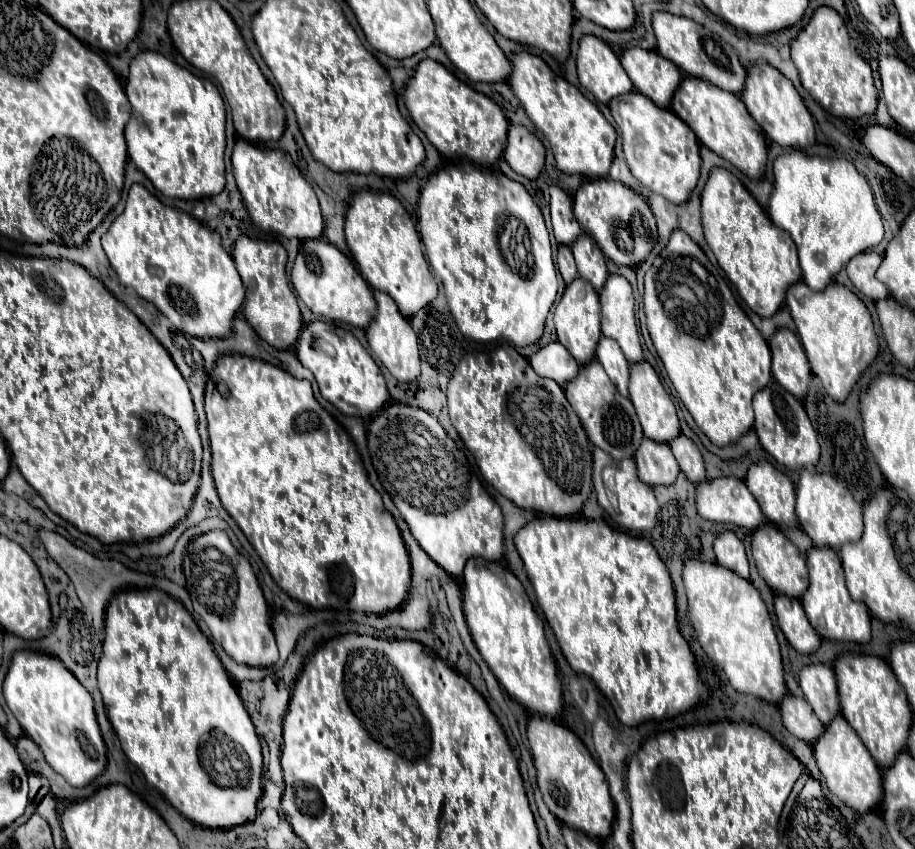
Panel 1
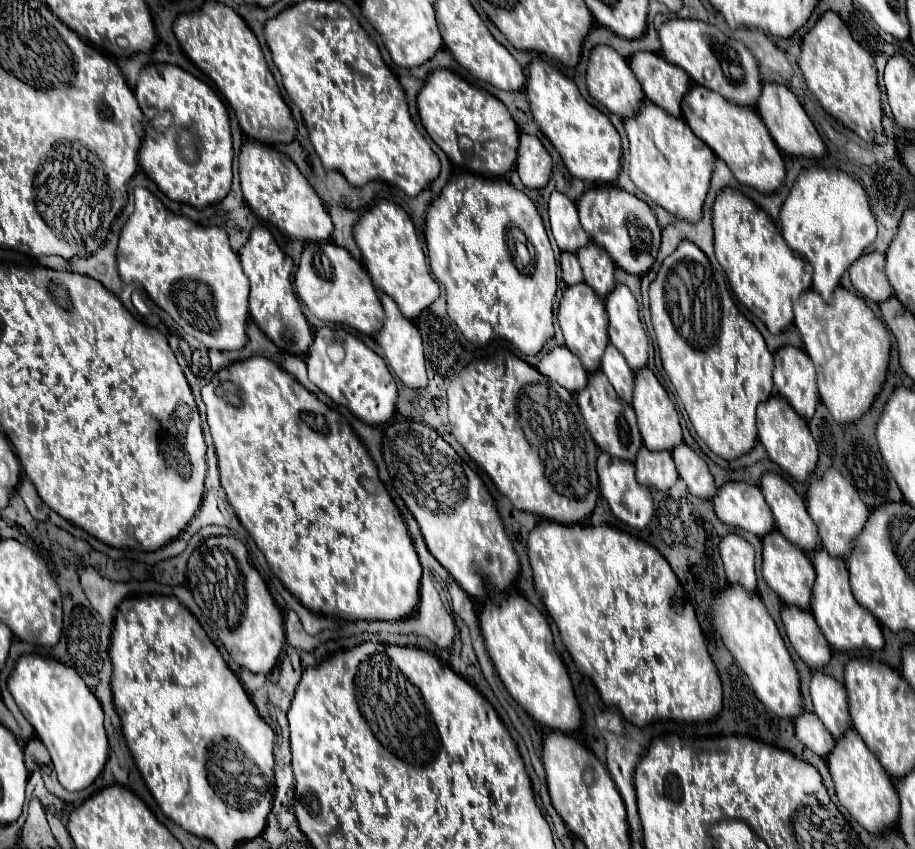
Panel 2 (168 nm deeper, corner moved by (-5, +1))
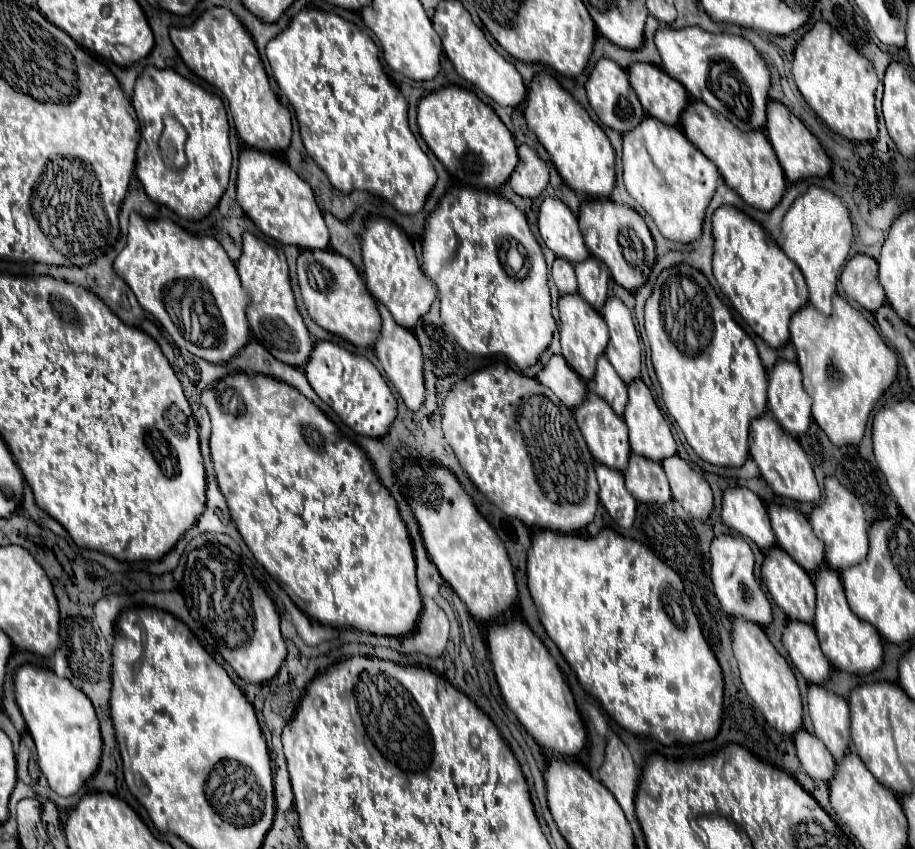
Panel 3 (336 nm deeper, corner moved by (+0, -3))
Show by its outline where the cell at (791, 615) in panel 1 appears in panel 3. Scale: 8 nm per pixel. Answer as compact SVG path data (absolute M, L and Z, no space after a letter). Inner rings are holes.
M789 621L783 631L783 647L807 683L823 685L831 673L829 659L821 653L811 623Z

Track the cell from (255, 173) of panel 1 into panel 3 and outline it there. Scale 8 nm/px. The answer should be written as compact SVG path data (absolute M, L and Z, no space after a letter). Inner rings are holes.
M243 149L239 157L237 201L253 223L271 239L301 249L327 249L329 231L315 203L311 187L281 159L257 149Z

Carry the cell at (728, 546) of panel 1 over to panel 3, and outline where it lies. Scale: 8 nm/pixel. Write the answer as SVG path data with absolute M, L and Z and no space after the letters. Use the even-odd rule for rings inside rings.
M719 535L711 543L711 563L713 563L711 579L713 579L715 595L721 603L721 609L727 615L745 617L745 619L749 619L761 627L769 625L771 623L771 605L769 605L763 589L759 587L755 575L753 575L755 559L753 559L751 547L741 537Z

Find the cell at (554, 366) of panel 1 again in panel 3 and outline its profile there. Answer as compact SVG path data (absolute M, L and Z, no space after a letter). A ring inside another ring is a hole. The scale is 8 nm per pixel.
M561 355L549 357L547 365L537 373L537 381L549 387L569 409L581 405L581 401L587 395L583 379L567 365L567 361Z

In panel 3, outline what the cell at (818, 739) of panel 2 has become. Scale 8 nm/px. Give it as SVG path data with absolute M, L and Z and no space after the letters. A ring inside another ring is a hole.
M799 729L795 735L795 747L797 747L797 757L803 765L803 769L813 777L821 781L829 781L835 773L835 761L829 749L825 749L825 743L817 739L813 733Z

